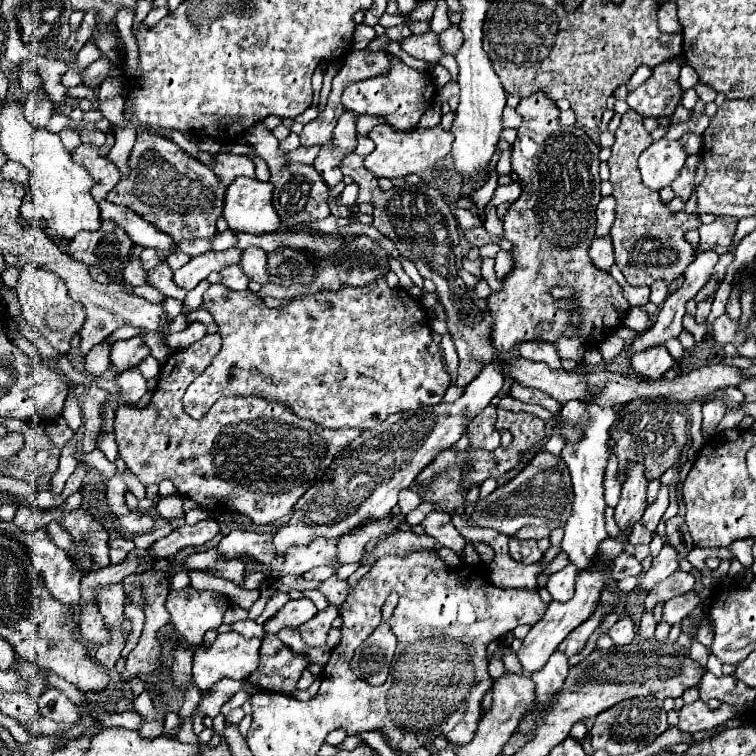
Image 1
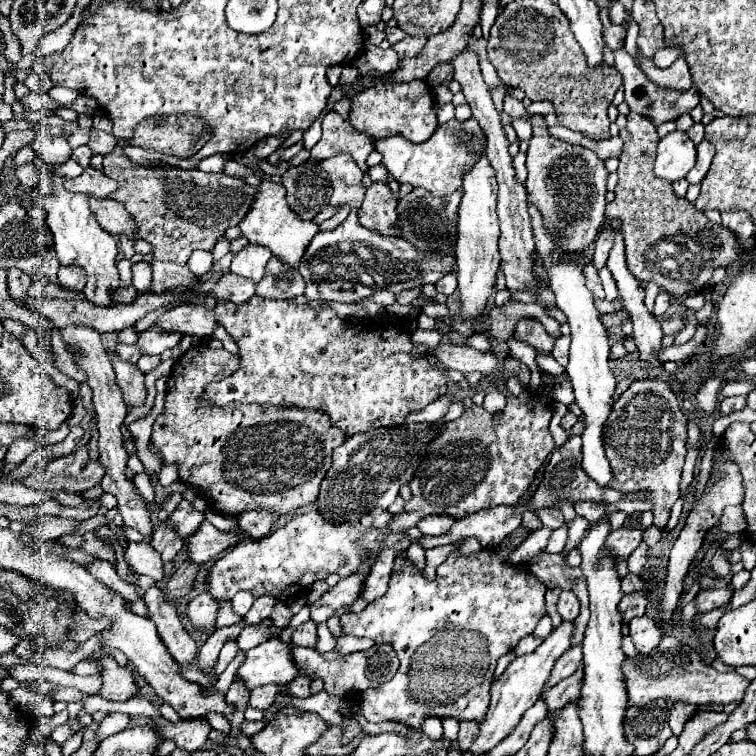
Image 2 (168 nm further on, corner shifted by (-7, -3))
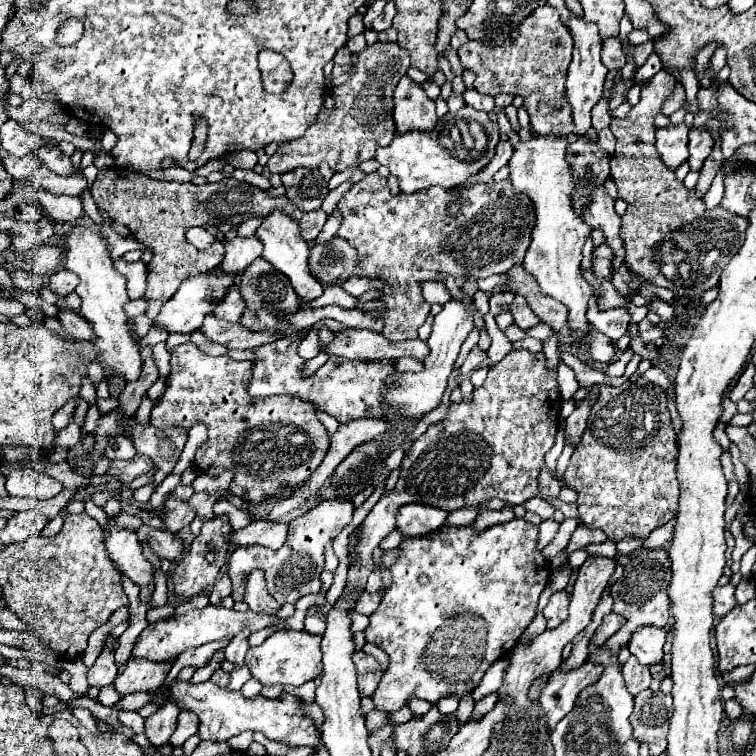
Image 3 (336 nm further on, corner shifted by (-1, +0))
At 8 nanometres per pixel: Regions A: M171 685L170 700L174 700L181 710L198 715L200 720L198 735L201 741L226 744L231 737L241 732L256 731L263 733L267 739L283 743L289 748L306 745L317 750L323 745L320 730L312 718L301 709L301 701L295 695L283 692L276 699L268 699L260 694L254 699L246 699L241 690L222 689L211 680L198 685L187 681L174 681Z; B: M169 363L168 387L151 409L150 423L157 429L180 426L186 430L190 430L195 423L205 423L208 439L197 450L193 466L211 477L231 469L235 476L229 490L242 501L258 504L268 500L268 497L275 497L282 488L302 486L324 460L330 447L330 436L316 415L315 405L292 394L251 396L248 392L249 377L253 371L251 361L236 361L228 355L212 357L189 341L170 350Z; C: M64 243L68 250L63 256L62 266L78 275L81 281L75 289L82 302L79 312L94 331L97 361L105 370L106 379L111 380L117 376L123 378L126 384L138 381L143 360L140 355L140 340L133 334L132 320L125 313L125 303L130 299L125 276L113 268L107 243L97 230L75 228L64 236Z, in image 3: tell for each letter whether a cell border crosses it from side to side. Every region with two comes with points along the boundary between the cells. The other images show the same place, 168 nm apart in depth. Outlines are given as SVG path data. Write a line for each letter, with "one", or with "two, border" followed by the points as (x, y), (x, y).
A: one
B: one
C: one

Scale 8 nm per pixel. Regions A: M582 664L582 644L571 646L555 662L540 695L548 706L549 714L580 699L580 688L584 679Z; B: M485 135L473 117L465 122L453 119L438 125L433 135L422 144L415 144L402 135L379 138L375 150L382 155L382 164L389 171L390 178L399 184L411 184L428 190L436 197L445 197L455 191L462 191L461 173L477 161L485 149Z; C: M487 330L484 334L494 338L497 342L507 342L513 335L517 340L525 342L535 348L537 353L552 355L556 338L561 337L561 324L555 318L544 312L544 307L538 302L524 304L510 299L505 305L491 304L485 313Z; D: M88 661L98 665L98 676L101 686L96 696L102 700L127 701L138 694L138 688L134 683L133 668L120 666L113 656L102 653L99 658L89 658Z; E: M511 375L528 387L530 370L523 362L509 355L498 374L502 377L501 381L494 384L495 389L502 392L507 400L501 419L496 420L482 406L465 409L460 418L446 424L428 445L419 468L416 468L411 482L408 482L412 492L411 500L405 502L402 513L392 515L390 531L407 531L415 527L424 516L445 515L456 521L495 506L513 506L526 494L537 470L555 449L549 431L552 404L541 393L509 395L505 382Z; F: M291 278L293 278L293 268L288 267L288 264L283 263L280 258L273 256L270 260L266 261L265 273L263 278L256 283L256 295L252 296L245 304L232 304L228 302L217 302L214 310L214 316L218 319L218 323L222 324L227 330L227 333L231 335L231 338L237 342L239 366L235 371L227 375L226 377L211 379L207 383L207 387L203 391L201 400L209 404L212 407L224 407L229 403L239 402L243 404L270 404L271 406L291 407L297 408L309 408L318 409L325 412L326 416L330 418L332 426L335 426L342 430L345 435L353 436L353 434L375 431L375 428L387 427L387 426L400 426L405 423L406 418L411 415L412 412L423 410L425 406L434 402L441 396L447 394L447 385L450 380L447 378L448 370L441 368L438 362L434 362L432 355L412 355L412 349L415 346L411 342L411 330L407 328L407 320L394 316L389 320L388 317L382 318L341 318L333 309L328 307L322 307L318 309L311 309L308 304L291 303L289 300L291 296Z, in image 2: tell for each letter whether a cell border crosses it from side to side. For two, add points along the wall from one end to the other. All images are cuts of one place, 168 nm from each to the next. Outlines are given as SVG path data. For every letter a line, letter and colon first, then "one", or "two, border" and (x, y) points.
A: two, border (580, 667), (555, 685), (544, 689)
B: one
C: two, border (514, 334), (513, 331), (517, 324), (523, 318), (529, 318), (536, 319), (555, 339)
D: one
E: one
F: two, border (256, 295), (264, 298), (288, 300)

